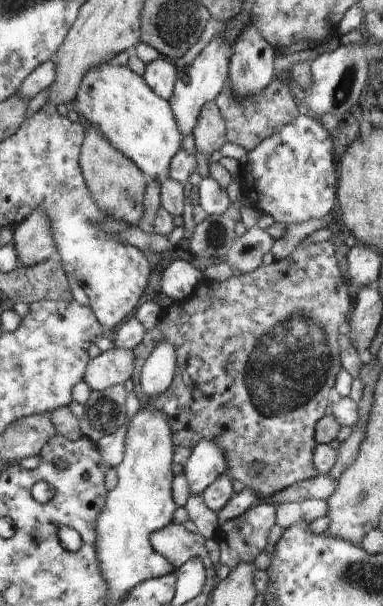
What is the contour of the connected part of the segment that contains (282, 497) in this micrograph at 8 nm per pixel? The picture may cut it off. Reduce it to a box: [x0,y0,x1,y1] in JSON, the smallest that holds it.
[272,474,337,506]

